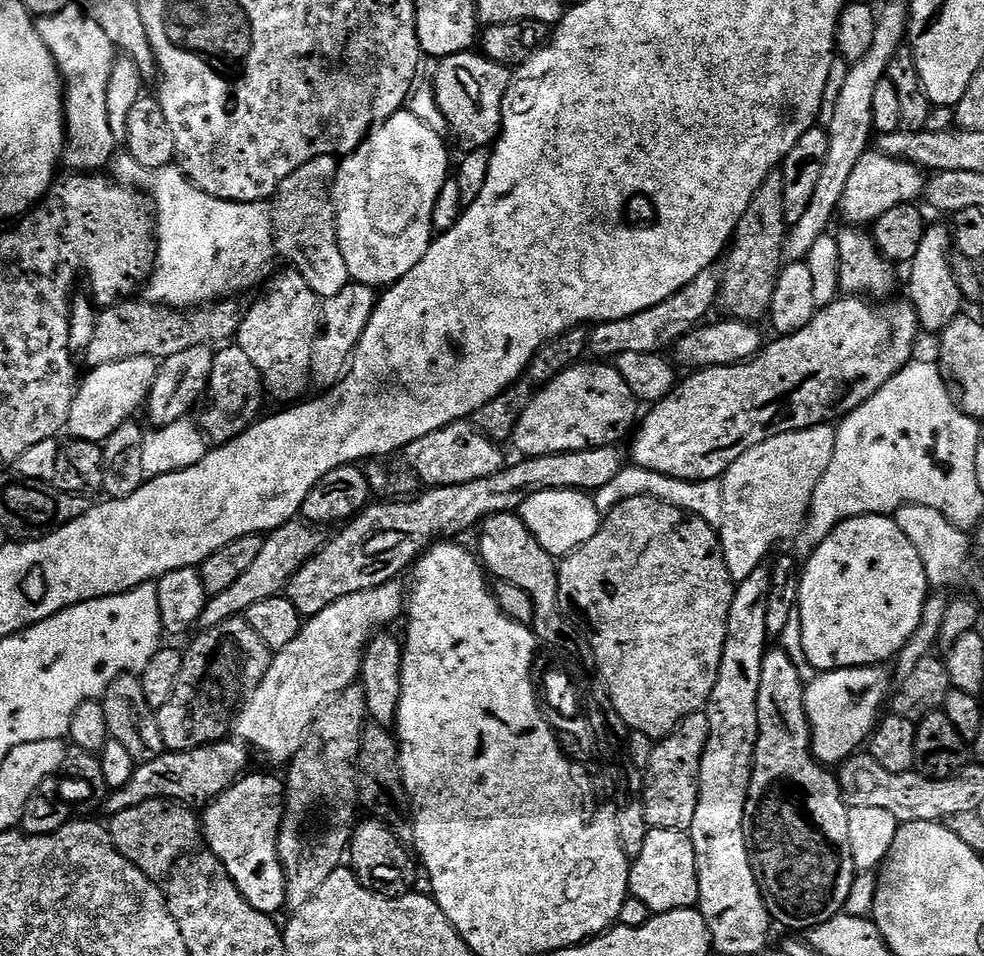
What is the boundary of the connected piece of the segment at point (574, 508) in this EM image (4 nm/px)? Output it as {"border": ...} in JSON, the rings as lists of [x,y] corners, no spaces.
{"border":[[[546,490],[542,494],[534,494],[526,498],[518,515],[526,530],[534,534],[538,546],[542,546],[542,550],[553,558],[563,558],[578,550],[578,546],[588,542],[598,532],[602,519],[595,499],[587,492],[574,490]]]}

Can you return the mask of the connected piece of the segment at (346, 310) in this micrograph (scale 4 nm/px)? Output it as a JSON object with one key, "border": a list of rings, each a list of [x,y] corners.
{"border":[[[349,282],[342,290],[342,294],[334,294],[334,298],[323,301],[322,327],[312,351],[311,383],[315,387],[317,384],[320,390],[327,390],[344,381],[352,363],[352,355],[355,354],[358,342],[374,314],[377,299],[377,289],[365,284]]]}

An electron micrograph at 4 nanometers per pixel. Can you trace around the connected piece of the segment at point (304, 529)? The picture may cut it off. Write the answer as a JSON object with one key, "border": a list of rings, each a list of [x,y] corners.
{"border":[[[289,522],[278,526],[264,536],[264,545],[258,558],[247,568],[242,578],[234,582],[234,586],[224,590],[217,596],[208,596],[207,604],[200,614],[198,621],[201,629],[213,628],[227,620],[243,617],[250,610],[250,606],[258,602],[266,602],[266,598],[281,595],[287,589],[292,575],[310,558],[319,554],[326,543],[319,527],[307,522]]]}

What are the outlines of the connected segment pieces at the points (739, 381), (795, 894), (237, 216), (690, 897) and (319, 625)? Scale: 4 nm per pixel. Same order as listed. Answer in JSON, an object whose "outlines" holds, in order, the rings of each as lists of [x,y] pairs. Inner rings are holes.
{"outlines":[[[[837,298],[831,304],[821,307],[809,324],[803,326],[797,333],[776,338],[773,344],[765,343],[761,347],[760,354],[749,360],[747,364],[702,368],[688,374],[685,380],[683,377],[672,389],[672,393],[665,400],[661,400],[659,404],[651,405],[647,409],[648,417],[645,420],[643,417],[639,421],[638,427],[631,437],[631,440],[633,439],[631,463],[638,468],[645,468],[658,474],[666,474],[675,480],[720,480],[724,475],[724,471],[734,462],[738,462],[738,458],[742,458],[742,454],[746,454],[746,450],[758,446],[778,434],[786,434],[794,430],[806,430],[819,424],[832,424],[843,417],[849,416],[854,409],[862,406],[862,402],[866,402],[866,398],[874,398],[874,394],[878,394],[878,390],[882,390],[882,386],[886,386],[886,382],[890,382],[890,378],[894,378],[894,374],[898,374],[898,370],[902,370],[914,359],[912,351],[916,348],[916,335],[921,335],[922,329],[916,317],[916,312],[907,299],[896,299],[889,299],[887,302],[881,303],[884,304],[881,308],[875,308],[872,305],[875,303],[864,298]]],[[[769,647],[764,653],[758,682],[758,738],[744,807],[746,850],[762,902],[769,917],[779,927],[781,924],[801,934],[830,922],[830,918],[844,912],[846,898],[850,898],[850,886],[858,875],[850,850],[849,807],[840,793],[840,783],[812,754],[811,733],[804,710],[805,687],[805,677],[800,677],[795,662],[782,649]],[[776,792],[784,796],[784,804],[777,808]]],[[[116,154],[111,157],[110,172],[117,181],[127,182],[143,193],[150,201],[150,208],[154,213],[154,259],[150,264],[150,275],[147,277],[148,292],[146,292],[147,299],[153,304],[167,304],[169,308],[187,310],[193,306],[204,306],[209,302],[219,301],[227,297],[224,295],[231,290],[232,283],[247,268],[256,272],[259,268],[266,267],[268,259],[274,256],[272,213],[267,203],[243,204],[214,198],[196,187],[175,163],[161,168],[143,168],[127,154]]],[[[649,828],[642,854],[631,861],[628,870],[628,890],[633,901],[645,904],[649,913],[659,914],[696,908],[700,902],[698,894],[698,870],[694,842],[688,832]]],[[[395,579],[374,590],[338,598],[338,602],[326,606],[326,610],[307,617],[294,642],[273,655],[272,665],[260,685],[241,708],[234,725],[235,739],[247,745],[253,753],[261,752],[272,764],[291,762],[298,755],[321,708],[333,696],[357,683],[364,650],[379,629],[376,627],[399,616],[401,619],[406,606],[406,588],[400,583]]]]}

